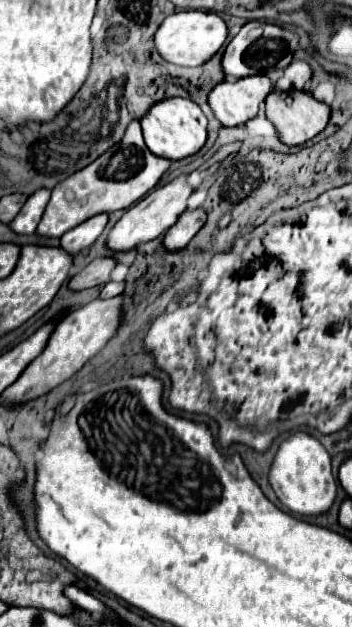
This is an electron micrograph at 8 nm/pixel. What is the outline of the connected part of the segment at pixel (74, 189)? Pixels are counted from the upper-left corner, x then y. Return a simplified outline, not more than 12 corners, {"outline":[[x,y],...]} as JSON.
{"outline":[[134,119],[114,149],[52,189],[36,233],[128,209],[170,167]]}

